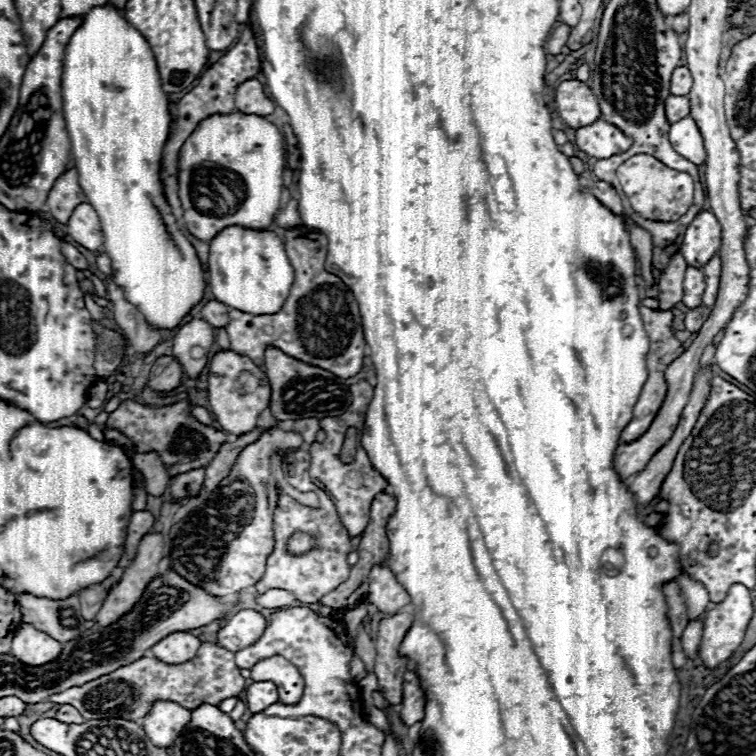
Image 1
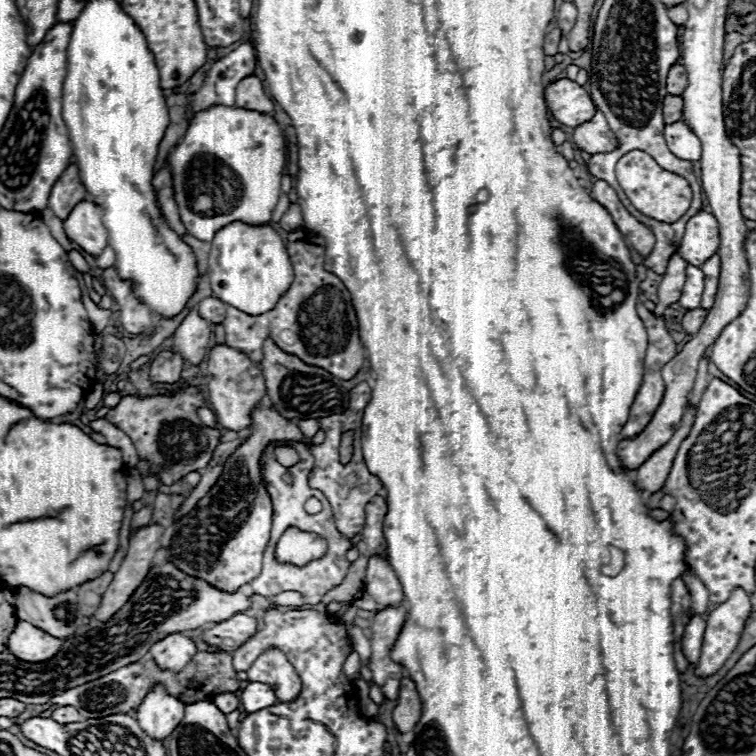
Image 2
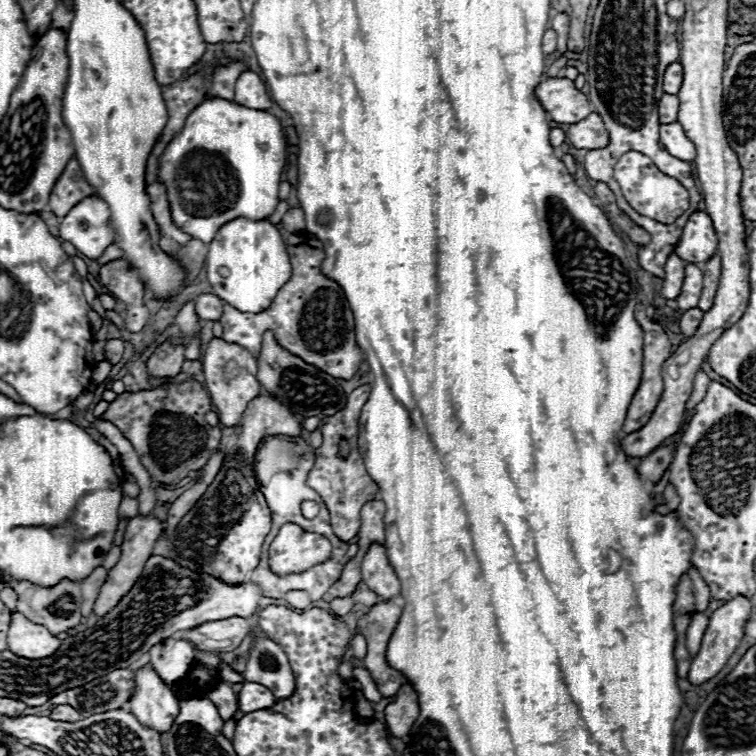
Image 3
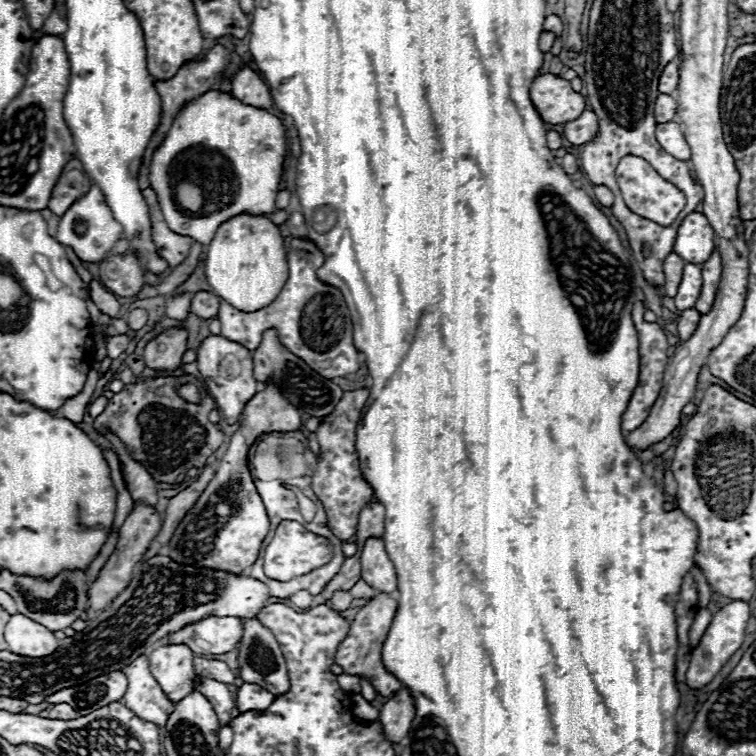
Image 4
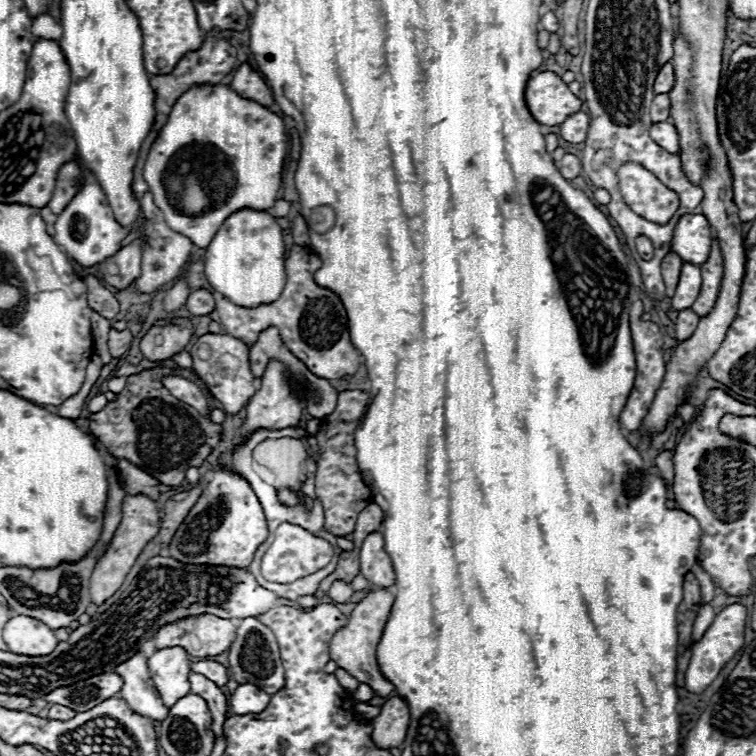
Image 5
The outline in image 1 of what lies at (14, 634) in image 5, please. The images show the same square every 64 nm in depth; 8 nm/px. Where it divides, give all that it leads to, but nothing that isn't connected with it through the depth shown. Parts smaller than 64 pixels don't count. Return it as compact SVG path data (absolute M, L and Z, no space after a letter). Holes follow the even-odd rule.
M22 622L16 630L10 648L10 654L14 658L30 666L42 666L46 662L52 662L60 652L62 644L58 640L52 640L48 634L36 630L32 624L26 622Z

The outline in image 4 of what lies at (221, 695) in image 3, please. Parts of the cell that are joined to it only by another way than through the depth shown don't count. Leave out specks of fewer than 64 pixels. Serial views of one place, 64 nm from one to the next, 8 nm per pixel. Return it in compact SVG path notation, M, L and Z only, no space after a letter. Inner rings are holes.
M196 676L194 690L198 690L212 704L212 708L220 720L220 726L226 726L232 720L232 710L234 710L236 702L234 702L234 696L226 684L216 682L212 678Z

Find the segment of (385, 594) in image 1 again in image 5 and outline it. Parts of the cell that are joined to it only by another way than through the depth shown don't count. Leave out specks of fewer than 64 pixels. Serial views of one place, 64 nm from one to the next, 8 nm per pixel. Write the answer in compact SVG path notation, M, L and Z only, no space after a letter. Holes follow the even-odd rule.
M372 532L366 536L360 548L360 574L378 588L388 588L394 584L394 568L384 550L382 532Z

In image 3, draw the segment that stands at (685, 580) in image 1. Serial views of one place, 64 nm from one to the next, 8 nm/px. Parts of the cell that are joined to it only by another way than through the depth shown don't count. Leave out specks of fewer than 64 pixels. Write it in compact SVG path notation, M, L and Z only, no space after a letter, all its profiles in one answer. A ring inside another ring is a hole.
M690 568L688 570L688 576L694 584L694 596L696 596L696 612L704 612L708 602L710 602L710 590L708 590L708 584L704 584L700 572L696 572L696 568Z

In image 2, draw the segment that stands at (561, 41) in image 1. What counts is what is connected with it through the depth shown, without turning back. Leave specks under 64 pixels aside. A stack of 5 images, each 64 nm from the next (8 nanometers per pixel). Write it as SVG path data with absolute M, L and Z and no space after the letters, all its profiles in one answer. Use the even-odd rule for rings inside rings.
M552 28L546 38L544 38L544 54L546 56L554 56L558 54L558 42L560 42L560 30Z

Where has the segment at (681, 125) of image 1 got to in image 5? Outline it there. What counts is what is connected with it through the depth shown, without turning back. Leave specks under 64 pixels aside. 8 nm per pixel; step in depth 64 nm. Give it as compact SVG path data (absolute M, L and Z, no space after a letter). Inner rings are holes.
M654 122L650 126L650 136L656 144L660 144L664 150L672 152L672 154L678 154L678 134L676 134L676 128L674 124L670 122Z

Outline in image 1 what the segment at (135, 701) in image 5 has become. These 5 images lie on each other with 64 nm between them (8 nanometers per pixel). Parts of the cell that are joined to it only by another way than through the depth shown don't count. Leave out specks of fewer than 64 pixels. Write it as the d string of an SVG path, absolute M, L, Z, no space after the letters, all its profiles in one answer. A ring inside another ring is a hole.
M158 700L142 718L142 728L154 746L170 748L190 720L190 710L170 700Z

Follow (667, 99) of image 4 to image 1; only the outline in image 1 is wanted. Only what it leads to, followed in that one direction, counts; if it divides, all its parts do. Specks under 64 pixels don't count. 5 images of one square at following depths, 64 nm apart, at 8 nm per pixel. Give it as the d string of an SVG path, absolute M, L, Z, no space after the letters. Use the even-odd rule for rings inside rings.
M668 96L664 104L666 104L666 116L670 124L674 124L676 120L682 120L690 112L690 104L686 96Z

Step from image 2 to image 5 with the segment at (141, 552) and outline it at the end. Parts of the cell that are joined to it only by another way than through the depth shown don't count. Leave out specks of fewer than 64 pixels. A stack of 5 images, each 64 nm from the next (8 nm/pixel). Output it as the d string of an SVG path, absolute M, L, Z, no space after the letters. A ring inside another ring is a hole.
M126 494L124 496L124 516L120 520L120 528L116 528L112 540L110 540L110 548L102 554L102 558L96 562L94 570L92 570L92 580L90 580L90 600L94 604L104 604L110 596L114 596L118 592L118 588L122 586L126 574L130 572L130 568L134 566L136 558L140 556L140 552L144 550L144 546L158 534L158 506L154 500L150 500L144 494Z

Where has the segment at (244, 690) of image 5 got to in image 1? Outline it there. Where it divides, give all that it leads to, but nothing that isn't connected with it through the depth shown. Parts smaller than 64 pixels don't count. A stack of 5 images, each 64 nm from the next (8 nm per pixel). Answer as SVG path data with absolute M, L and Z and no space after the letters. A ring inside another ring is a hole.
M254 682L246 688L246 706L252 714L262 712L270 704L278 702L278 690L272 682Z

